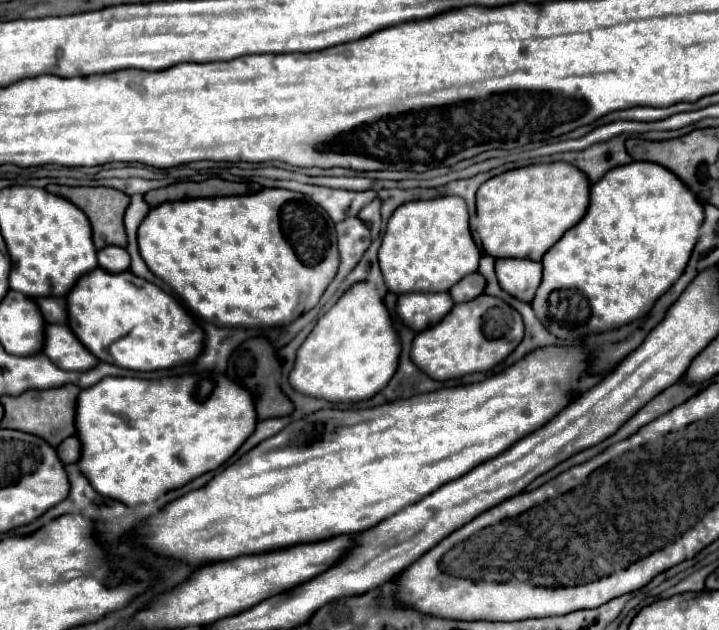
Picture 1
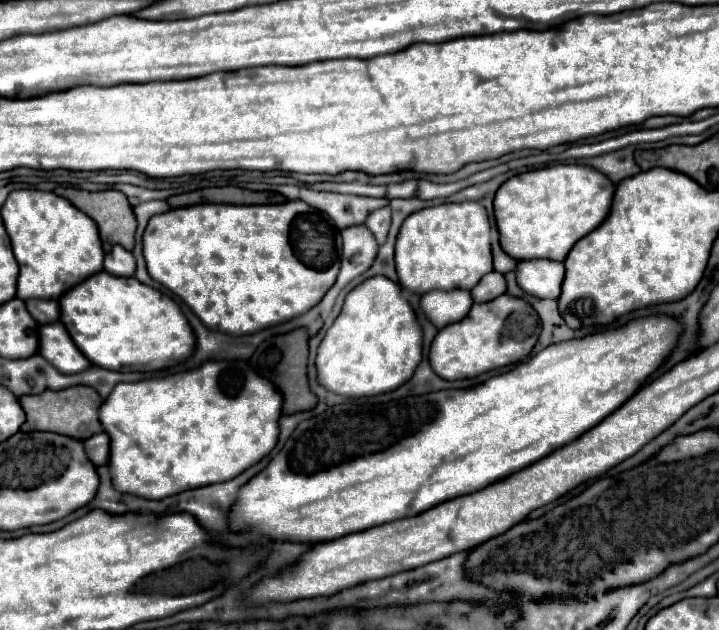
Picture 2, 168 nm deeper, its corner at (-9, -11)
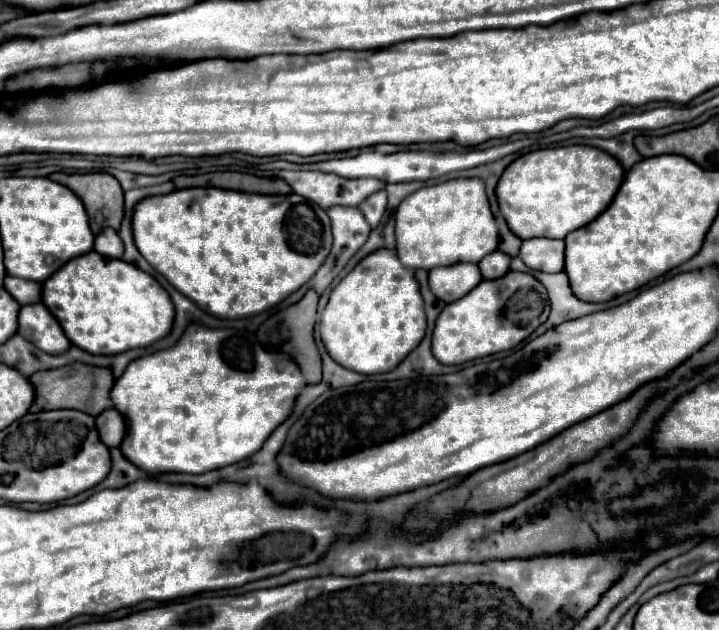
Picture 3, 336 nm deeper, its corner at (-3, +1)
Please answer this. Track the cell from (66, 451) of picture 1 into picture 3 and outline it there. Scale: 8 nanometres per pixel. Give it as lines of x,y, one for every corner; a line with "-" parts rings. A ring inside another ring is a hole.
109,408
97,416
97,430
101,432
101,440
105,440
109,448
115,448
123,442
125,426
125,418
115,408

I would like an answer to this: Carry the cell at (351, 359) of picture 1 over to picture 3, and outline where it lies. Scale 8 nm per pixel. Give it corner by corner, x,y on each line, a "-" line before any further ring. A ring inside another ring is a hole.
389,248
367,254
335,286
319,326
321,340
333,360
361,374
381,374
397,368
419,346
425,330
427,318
415,270
405,268
397,252

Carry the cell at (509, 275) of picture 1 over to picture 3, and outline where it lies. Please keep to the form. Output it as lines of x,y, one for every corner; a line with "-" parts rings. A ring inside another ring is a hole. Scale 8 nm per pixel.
551,238
523,240
519,256
533,270
561,272
565,264
565,240

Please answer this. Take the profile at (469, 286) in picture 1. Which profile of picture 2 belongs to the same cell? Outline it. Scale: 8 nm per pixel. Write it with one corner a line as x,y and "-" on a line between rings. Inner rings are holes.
489,272
487,276
483,276
483,280
479,280
479,284
471,290
473,302
489,302
495,296
501,296
505,292
505,280
503,274
499,272

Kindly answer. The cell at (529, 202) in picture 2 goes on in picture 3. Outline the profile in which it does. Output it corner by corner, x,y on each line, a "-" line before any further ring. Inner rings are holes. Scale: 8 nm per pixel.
561,146
561,148
545,148
529,152
515,162
511,162
499,184
497,184
497,200
501,214
505,216
513,234
521,240
527,238
565,238
569,232
593,222
613,200
615,192
623,182
625,170
617,158
609,152
599,150
595,146

